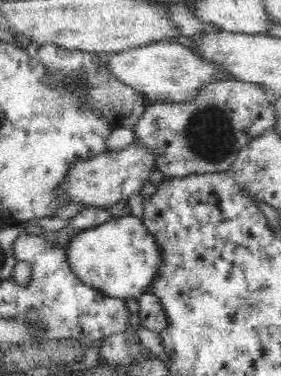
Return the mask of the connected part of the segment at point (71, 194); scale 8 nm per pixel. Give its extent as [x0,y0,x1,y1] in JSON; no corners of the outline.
[61,143,158,207]

